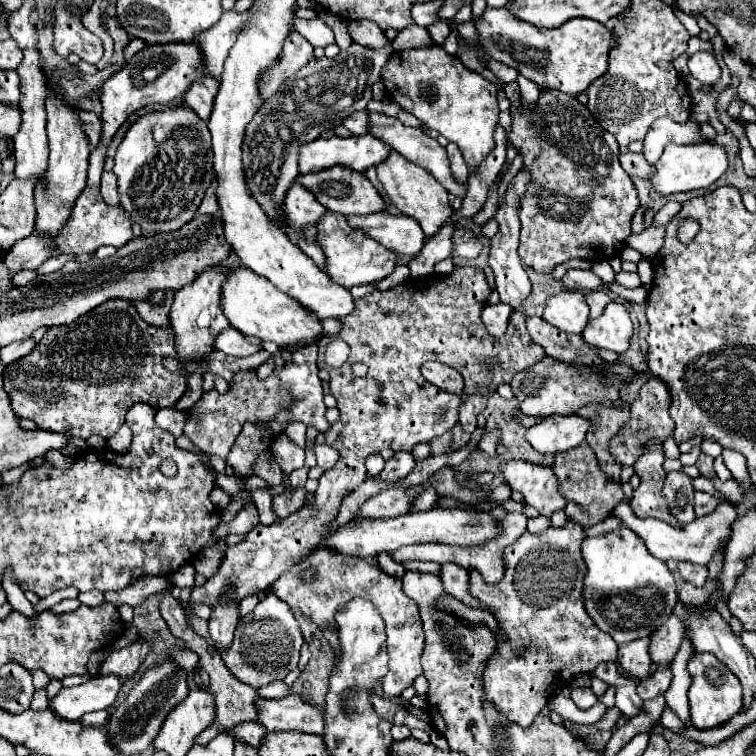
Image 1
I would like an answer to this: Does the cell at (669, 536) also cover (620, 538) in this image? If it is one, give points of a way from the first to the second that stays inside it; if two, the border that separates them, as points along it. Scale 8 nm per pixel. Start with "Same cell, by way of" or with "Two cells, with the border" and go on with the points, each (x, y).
Two cells, with the border (623, 527), (628, 527), (631, 531), (636, 532), (638, 536), (641, 536), (648, 550), (658, 560), (663, 560), (666, 563)

